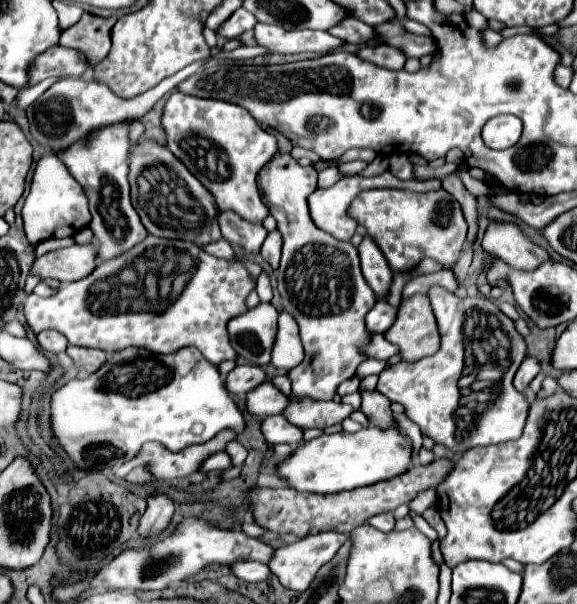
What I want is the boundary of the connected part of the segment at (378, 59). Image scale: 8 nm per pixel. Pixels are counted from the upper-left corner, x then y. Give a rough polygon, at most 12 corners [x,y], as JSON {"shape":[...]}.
{"shape":[[388,44],[360,48],[358,56],[388,70],[402,70],[406,56]]}

